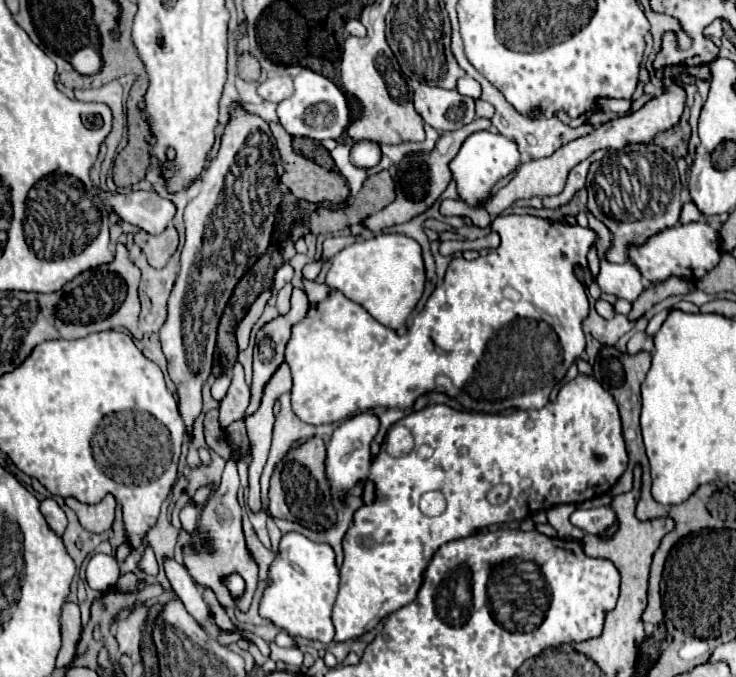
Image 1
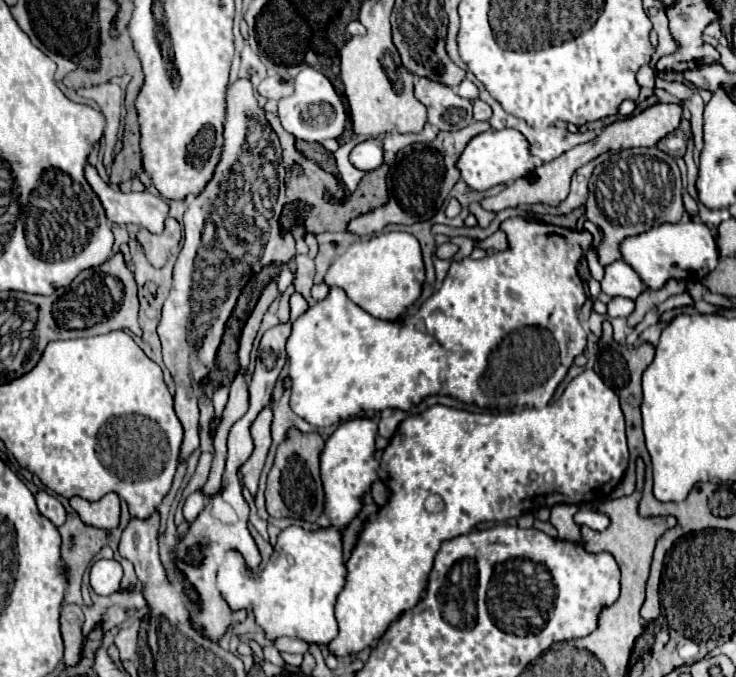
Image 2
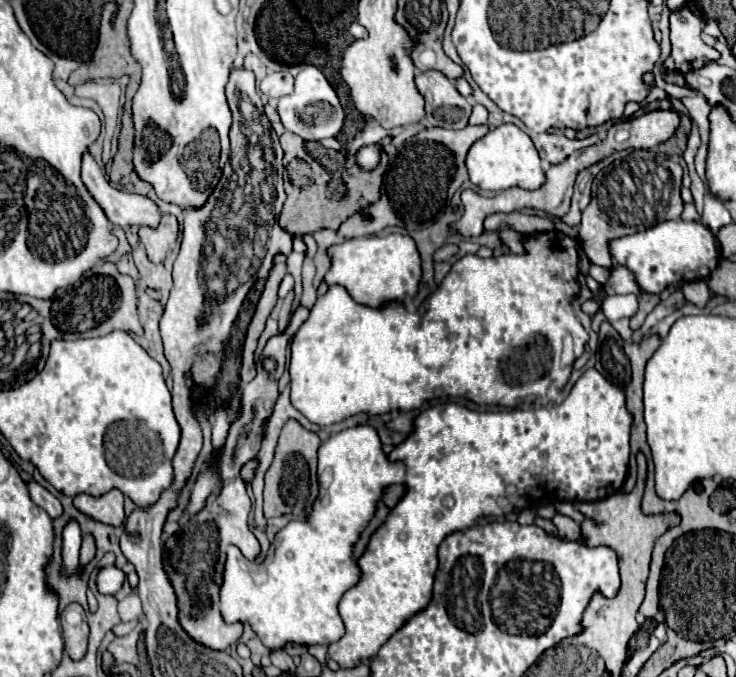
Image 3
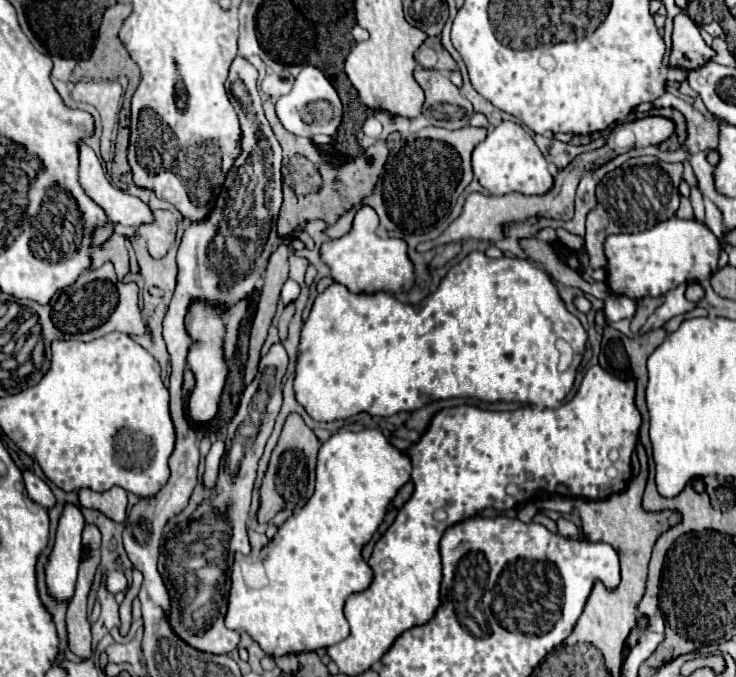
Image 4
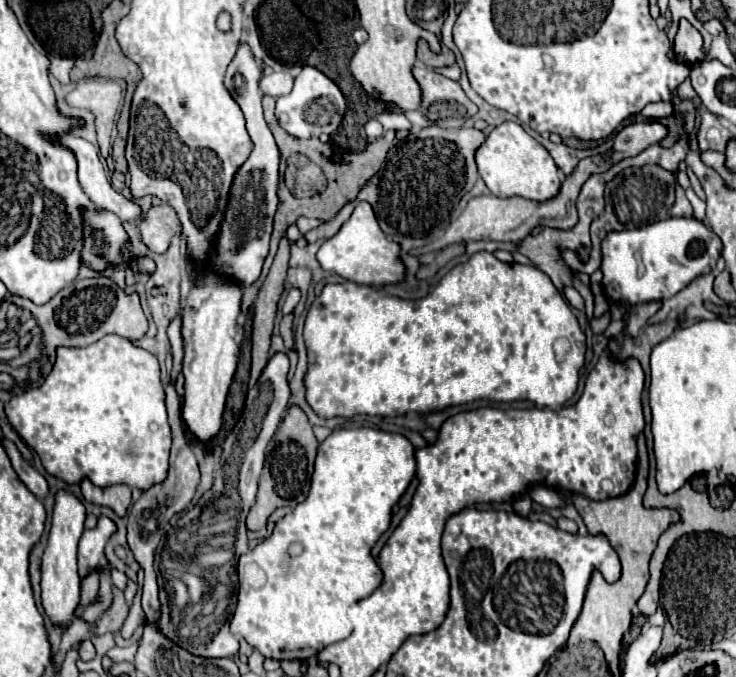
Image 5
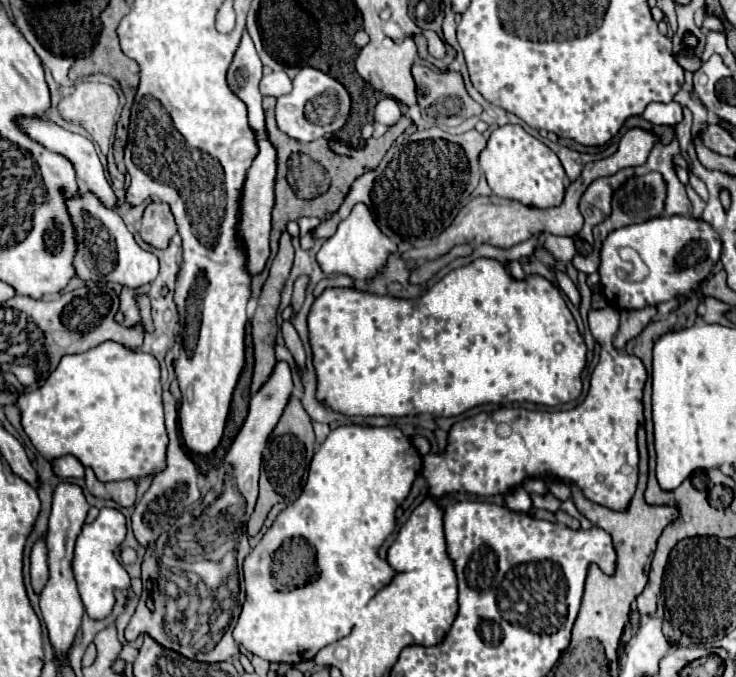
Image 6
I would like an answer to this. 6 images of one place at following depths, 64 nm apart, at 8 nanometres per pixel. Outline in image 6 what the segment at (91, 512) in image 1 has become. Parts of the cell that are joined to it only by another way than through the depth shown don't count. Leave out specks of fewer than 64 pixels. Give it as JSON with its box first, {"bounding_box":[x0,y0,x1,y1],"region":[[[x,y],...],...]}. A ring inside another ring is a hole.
{"bounding_box":[84,468,136,508],"region":[[[88,468],[84,472],[84,480],[86,480],[86,490],[92,496],[104,498],[104,500],[114,500],[120,508],[130,508],[134,506],[136,500],[136,486],[132,480],[122,480],[122,482],[98,482],[94,472]]]}

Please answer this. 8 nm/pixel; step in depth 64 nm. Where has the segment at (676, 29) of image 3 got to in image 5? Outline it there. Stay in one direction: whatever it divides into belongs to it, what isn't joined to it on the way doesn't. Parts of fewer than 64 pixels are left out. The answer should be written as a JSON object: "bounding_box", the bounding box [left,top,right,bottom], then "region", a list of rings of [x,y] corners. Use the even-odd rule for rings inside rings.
{"bounding_box":[674,18,706,66],"region":[[[682,18],[678,24],[678,34],[674,38],[674,56],[678,62],[688,66],[700,64],[706,58],[702,36],[686,18]]]}

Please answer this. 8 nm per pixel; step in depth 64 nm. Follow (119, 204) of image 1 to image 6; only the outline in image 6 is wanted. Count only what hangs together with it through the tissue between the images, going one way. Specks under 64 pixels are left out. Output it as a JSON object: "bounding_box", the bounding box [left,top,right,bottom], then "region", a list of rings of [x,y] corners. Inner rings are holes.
{"bounding_box":[18,118,118,210],"region":[[[20,118],[20,120],[18,120],[18,126],[20,126],[30,138],[34,138],[36,142],[40,142],[40,144],[46,146],[48,150],[58,152],[58,154],[64,154],[64,156],[74,164],[76,176],[78,176],[78,182],[82,184],[82,188],[88,188],[88,192],[92,192],[106,208],[116,210],[118,198],[116,198],[114,190],[110,188],[110,184],[108,184],[108,180],[106,180],[106,174],[104,174],[104,168],[102,168],[102,164],[100,164],[100,158],[98,158],[98,154],[96,154],[96,148],[94,148],[94,144],[92,144],[88,138],[84,138],[84,136],[80,136],[80,134],[74,134],[74,132],[68,132],[68,130],[56,126],[54,122],[46,120],[46,118]]]}

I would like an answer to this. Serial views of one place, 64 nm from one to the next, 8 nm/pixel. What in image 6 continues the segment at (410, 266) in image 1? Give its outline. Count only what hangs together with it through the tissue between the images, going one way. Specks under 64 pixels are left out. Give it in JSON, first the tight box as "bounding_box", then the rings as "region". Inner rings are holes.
{"bounding_box":[316,204,396,280],"region":[[[356,204],[352,214],[338,226],[336,234],[328,238],[316,254],[320,268],[326,274],[346,274],[352,280],[372,280],[384,268],[390,254],[396,252],[396,244],[380,232],[366,204]]]}

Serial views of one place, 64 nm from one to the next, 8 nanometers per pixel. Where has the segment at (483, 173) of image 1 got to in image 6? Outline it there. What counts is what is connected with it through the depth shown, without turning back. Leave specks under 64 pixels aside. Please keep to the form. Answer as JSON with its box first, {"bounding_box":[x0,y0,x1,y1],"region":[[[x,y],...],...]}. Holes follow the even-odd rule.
{"bounding_box":[480,124,564,208],"region":[[[506,124],[492,130],[486,148],[480,152],[480,168],[492,192],[500,198],[518,200],[538,208],[558,206],[564,198],[564,168],[558,156],[522,126]]]}

